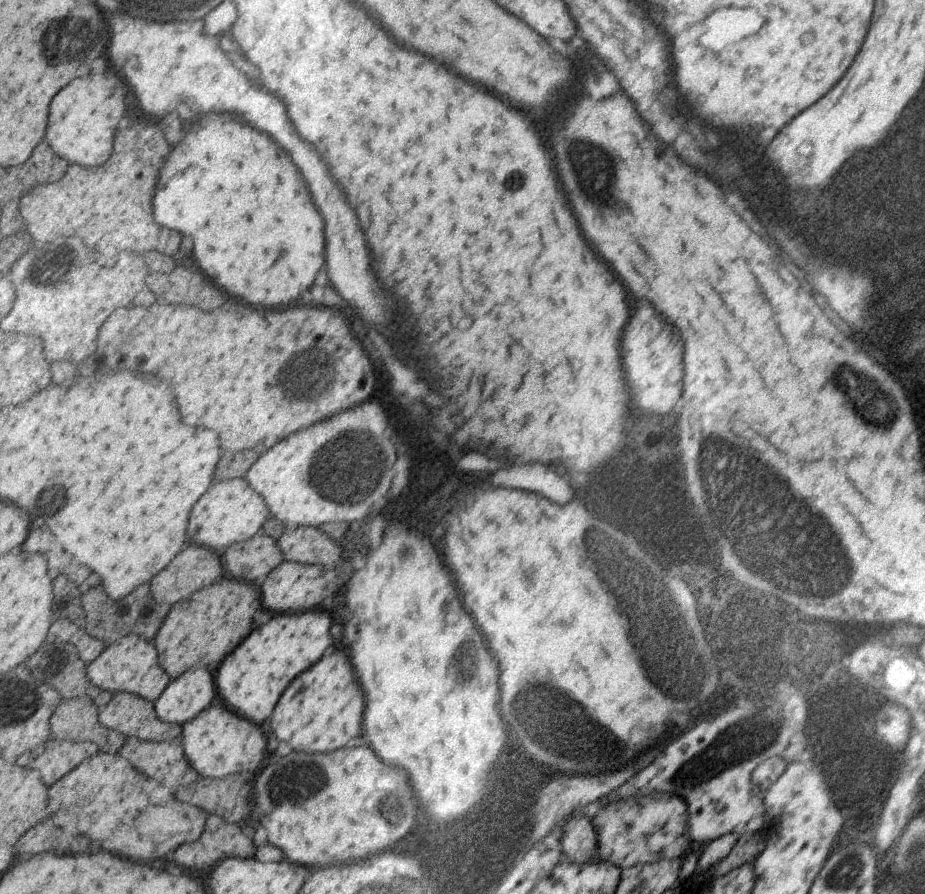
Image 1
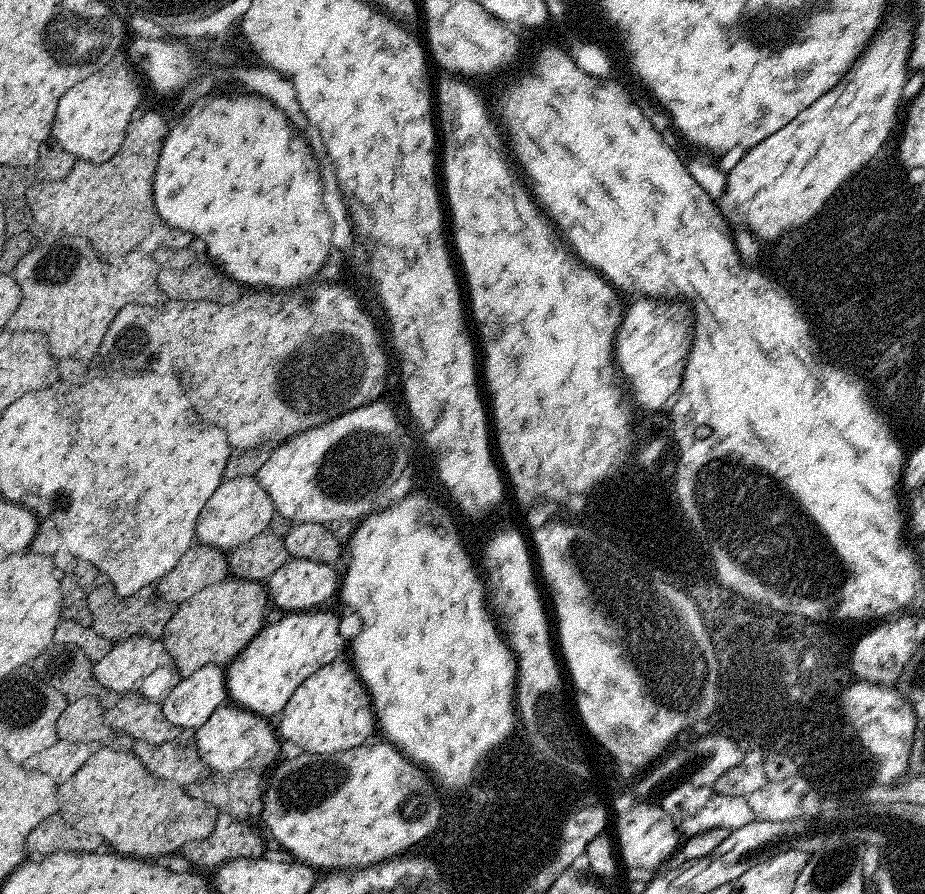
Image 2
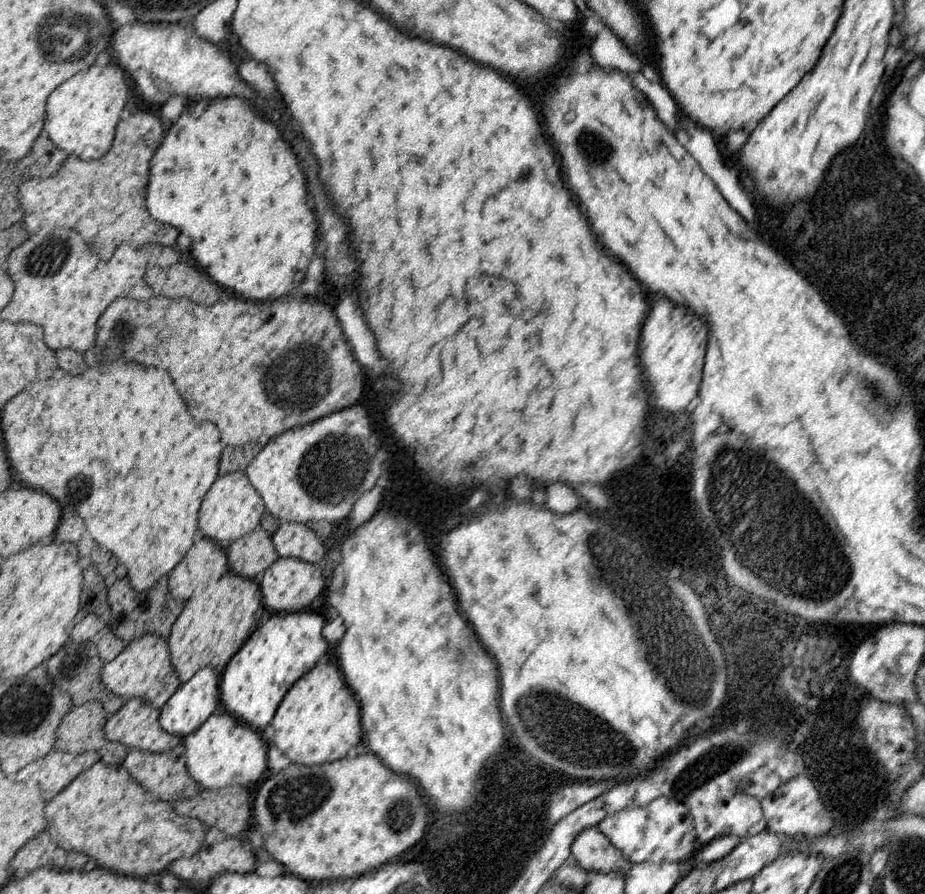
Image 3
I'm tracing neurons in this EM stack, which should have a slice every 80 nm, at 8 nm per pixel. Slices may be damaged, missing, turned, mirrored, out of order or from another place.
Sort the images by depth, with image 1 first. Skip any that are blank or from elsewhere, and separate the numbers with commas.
1, 3, 2

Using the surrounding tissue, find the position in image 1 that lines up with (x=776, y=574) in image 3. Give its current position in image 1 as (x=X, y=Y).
(x=778, y=573)

